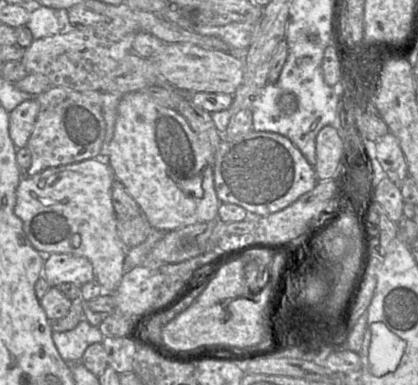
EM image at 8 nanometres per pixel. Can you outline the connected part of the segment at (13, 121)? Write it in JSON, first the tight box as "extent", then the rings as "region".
{"extent":[9,98,39,149],"region":[[[36,98],[26,100],[9,113],[9,135],[17,149],[26,147],[39,113]]]}

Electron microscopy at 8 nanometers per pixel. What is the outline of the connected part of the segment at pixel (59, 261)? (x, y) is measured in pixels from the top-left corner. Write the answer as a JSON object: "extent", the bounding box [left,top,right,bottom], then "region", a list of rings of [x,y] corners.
{"extent":[40,253,95,287],"region":[[[61,253],[40,254],[45,259],[42,277],[50,287],[57,287],[62,283],[73,283],[81,287],[95,279],[93,266],[84,257]]]}

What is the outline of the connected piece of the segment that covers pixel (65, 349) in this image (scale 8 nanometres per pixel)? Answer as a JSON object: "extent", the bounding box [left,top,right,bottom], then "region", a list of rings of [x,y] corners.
{"extent":[52,318,104,365],"region":[[[83,318],[70,331],[53,332],[52,339],[62,359],[70,365],[81,362],[86,348],[91,344],[101,343],[104,335]]]}

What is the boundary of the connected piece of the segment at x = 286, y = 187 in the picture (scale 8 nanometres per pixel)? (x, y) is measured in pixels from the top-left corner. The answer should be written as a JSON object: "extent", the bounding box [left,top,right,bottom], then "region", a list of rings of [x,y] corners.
{"extent":[214,131,317,217],"region":[[[250,131],[234,141],[222,140],[214,158],[214,187],[221,203],[235,204],[253,217],[279,212],[317,185],[314,167],[286,137]]]}

